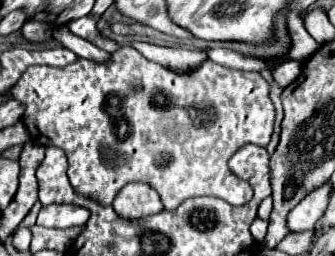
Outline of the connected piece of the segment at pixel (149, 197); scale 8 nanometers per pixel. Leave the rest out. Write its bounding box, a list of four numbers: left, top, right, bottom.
[112,182,164,218]

